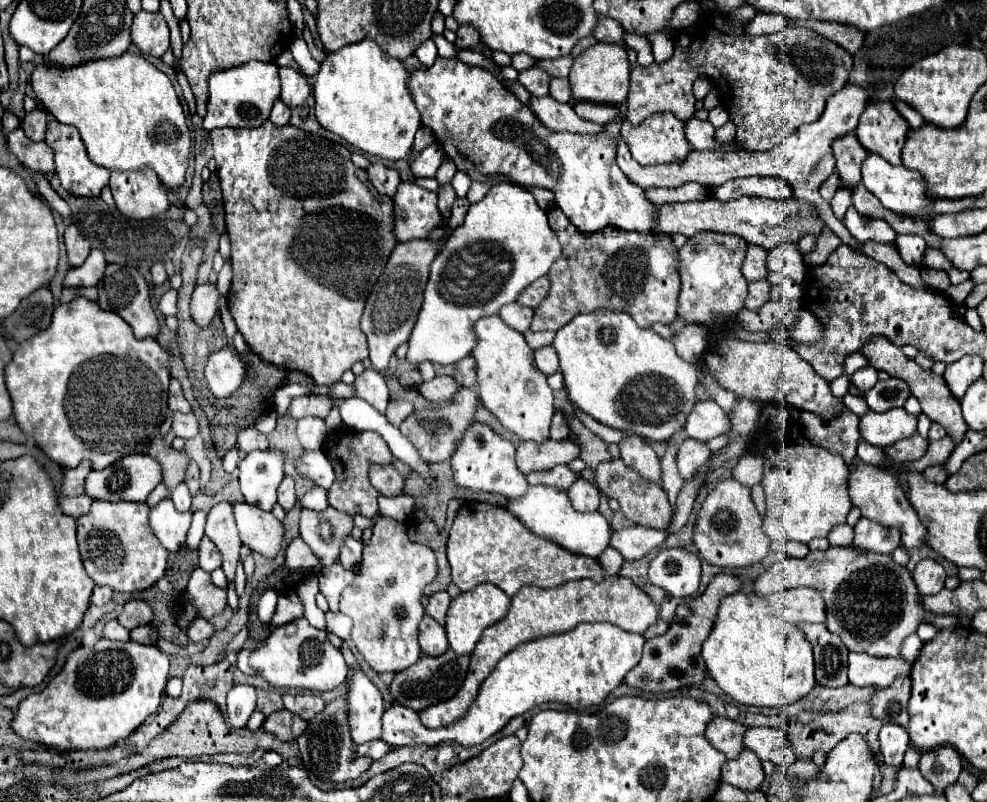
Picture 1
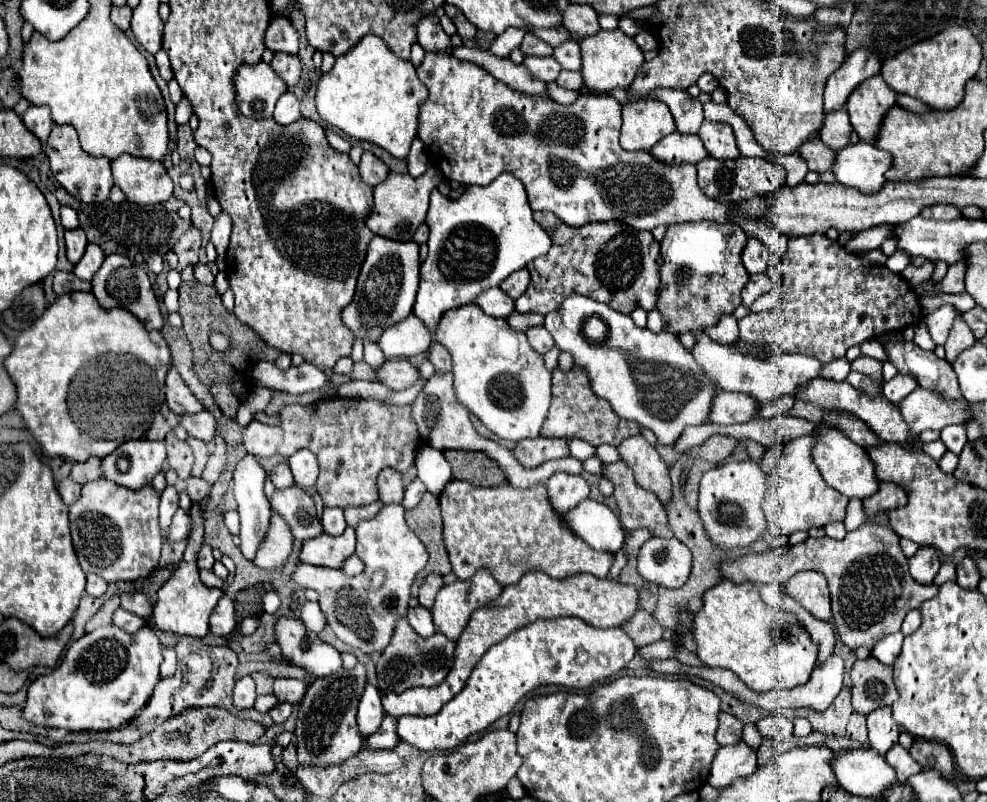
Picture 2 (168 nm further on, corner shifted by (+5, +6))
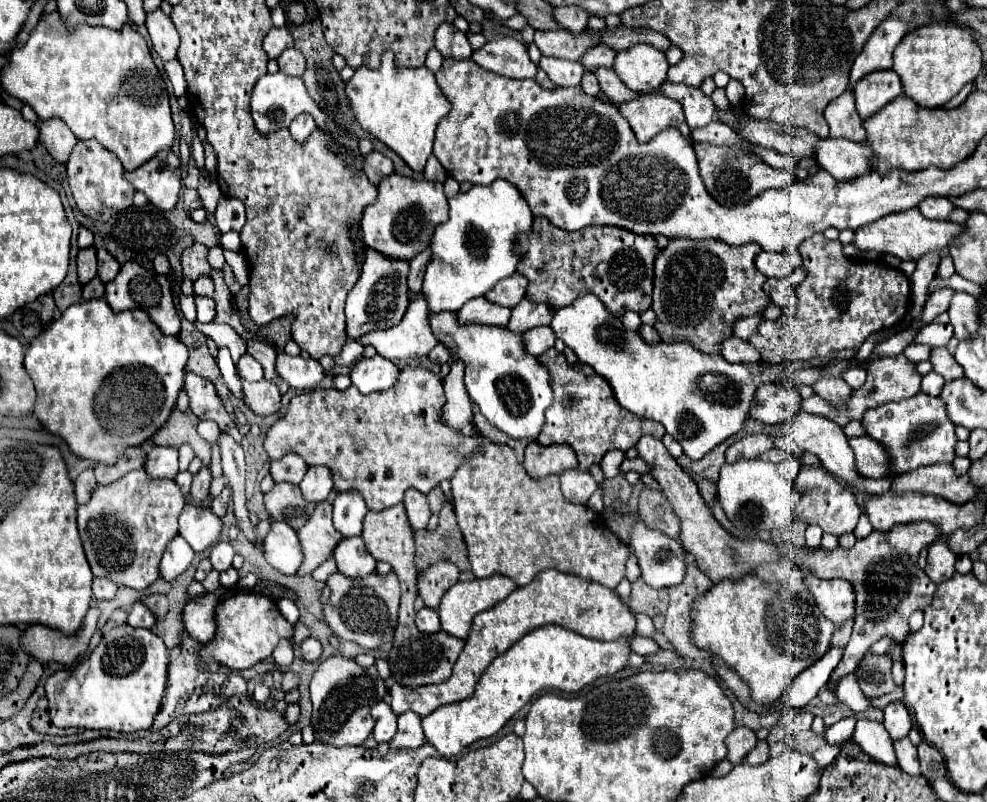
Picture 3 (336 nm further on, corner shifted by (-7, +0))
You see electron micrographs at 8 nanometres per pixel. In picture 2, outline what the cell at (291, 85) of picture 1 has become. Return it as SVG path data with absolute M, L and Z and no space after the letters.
M275 53L273 61L271 61L273 71L287 83L287 87L295 87L299 77L301 77L301 63L297 59L297 55L289 55L289 53Z

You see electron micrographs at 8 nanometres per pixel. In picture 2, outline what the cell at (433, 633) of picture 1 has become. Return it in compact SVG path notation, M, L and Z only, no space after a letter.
M421 605L415 607L415 609L409 609L407 621L409 621L409 625L411 625L421 637L433 637L435 625L433 625L431 611L429 611L429 609L425 609L425 607L421 607Z

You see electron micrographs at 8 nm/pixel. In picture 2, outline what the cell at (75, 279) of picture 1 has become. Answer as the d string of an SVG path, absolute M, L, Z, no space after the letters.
M89 243L85 255L83 255L81 261L73 267L73 273L75 273L79 279L83 279L83 281L91 281L91 277L93 277L93 275L97 273L97 269L103 265L103 259L105 259L105 255L103 255L101 247L95 245L95 243Z

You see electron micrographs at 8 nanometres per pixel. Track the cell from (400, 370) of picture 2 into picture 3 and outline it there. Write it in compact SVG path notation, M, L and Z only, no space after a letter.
M375 355L371 359L359 359L349 373L353 385L361 393L389 389L395 385L397 375L399 375L399 367L381 355Z

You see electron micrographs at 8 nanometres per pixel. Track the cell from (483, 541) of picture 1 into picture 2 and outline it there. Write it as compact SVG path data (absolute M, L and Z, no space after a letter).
M451 481L441 497L443 539L447 545L453 573L463 581L471 579L481 567L489 569L499 585L513 585L529 571L543 571L561 579L573 573L591 573L607 577L613 565L611 553L601 553L577 539L545 497L545 485L527 491L503 483L499 487L475 487L465 481Z

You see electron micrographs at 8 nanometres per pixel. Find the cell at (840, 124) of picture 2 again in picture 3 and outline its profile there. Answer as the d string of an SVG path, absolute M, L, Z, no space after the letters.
M849 89L833 99L829 107L825 107L825 121L831 137L845 137L855 143L865 141L865 127L855 111L855 97Z

